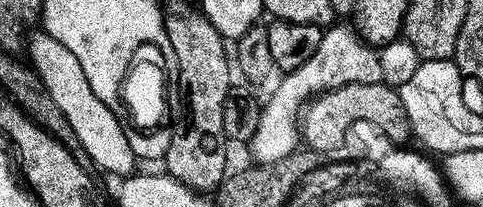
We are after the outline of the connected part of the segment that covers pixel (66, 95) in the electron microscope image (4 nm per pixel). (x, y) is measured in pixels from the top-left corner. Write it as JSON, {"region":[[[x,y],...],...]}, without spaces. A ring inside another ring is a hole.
{"region":[[[38,31],[38,33],[28,34],[27,49],[29,45],[28,64],[37,73],[41,80],[41,86],[47,95],[55,99],[55,104],[63,111],[67,117],[67,122],[79,137],[84,151],[94,161],[96,168],[109,173],[114,173],[117,179],[124,178],[134,172],[135,158],[127,139],[121,130],[121,122],[118,114],[110,111],[106,105],[91,91],[91,83],[87,83],[87,75],[83,75],[83,67],[79,67],[79,59],[63,47],[49,33]]]}

